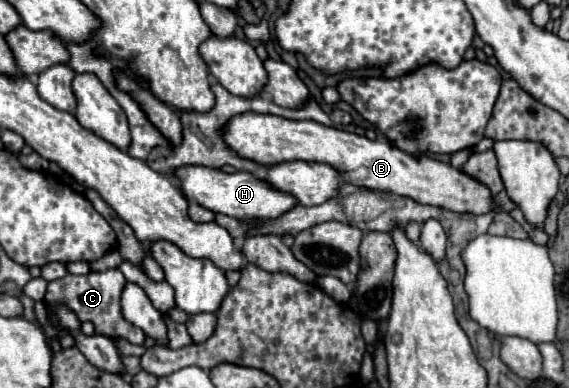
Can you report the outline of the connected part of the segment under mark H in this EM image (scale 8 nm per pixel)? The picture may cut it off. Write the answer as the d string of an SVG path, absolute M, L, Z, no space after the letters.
M184 166L176 172L176 180L180 182L180 188L188 200L196 200L200 206L216 212L234 216L238 220L276 220L278 216L290 212L298 204L296 196L276 190L266 180L258 178L256 174L248 172L234 172L226 174L220 170L210 170L202 166Z

